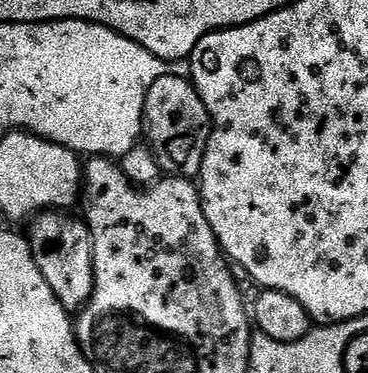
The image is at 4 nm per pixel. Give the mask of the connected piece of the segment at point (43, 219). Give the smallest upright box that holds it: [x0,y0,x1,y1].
[26,211,94,315]

